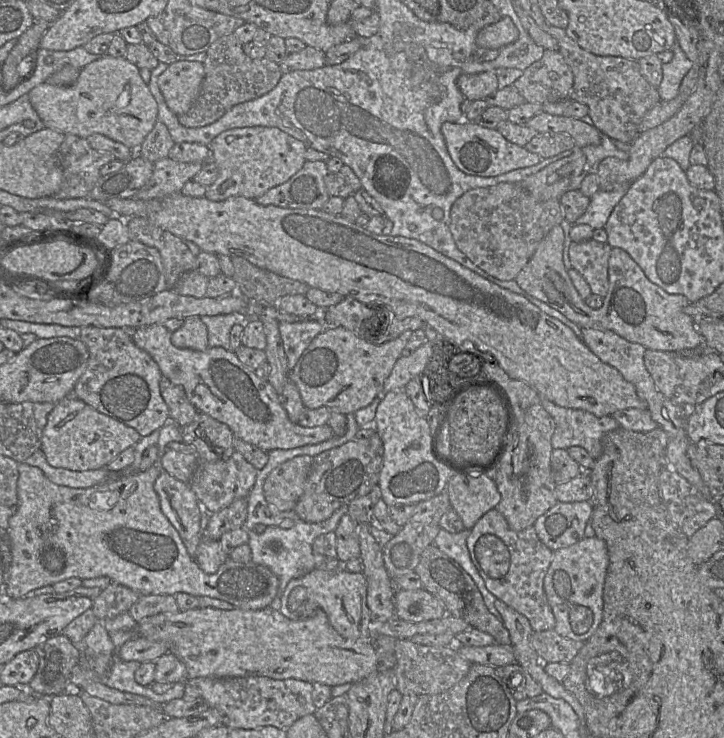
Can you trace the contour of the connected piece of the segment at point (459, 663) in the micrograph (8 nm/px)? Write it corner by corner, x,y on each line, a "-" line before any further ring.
397,639
395,655
395,688
403,695
440,694
464,678
472,664
449,646
424,646
416,644
410,639

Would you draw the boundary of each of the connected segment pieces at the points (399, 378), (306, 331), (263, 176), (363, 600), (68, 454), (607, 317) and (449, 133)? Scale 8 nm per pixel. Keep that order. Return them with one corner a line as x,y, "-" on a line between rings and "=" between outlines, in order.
426,341
410,355
402,355
396,361
383,385
383,392
404,389
414,377
422,374
432,356
432,343
=
320,318
279,323
279,332
288,360
289,370
297,363
311,341
325,328
326,325
=
243,127
226,130
208,146
210,159
218,168
216,180
206,188
204,197
222,201
233,196
256,199
269,189
288,181
306,162
306,145
275,127
=
342,567
335,571
315,568
300,578
290,580
280,598
278,611
286,618
295,621
300,619
300,616
290,611
288,598
292,590
298,586
306,588
309,603
316,603
317,607
325,612
330,625
342,637
351,640
370,639
369,623
371,619
367,606
367,581
363,572
352,573
=
73,395
55,403
42,432
40,450
53,467
74,471
96,470
105,468
122,451
133,447
140,438
134,428
100,413
=
560,225
554,226
539,243
535,253
516,276
515,281
525,292
560,311
573,323
581,328
593,328
609,330
629,342
638,343
647,350
681,352
690,349
700,349
703,345
701,334
696,328
694,320
684,312
684,308
690,303
688,299
679,294
670,294
661,287
651,282
631,258
620,248
612,248
608,261
609,287
603,304
598,309
590,308
580,297
567,274
563,264
564,232
=
468,121
444,122
441,126
447,150
455,165
464,173
481,177
498,176
512,170
538,164
541,157
509,142
496,129
489,129

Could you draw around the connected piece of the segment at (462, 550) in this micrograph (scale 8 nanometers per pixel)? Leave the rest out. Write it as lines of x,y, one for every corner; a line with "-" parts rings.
441,529
436,535
433,545
450,558
454,559
471,576
478,587
487,609
498,619
500,613
495,607
496,597
487,589
485,582
473,564
467,548
467,538
471,530
464,529
459,533
450,533

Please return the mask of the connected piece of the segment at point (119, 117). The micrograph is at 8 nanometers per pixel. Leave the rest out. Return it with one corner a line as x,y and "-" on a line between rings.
105,54
81,68
79,77
71,86
54,86
44,82
33,88
28,95
31,105
45,127
85,139
95,133
102,134
124,144
132,151
139,149
158,120
158,105
155,98
143,81
139,68
125,57

